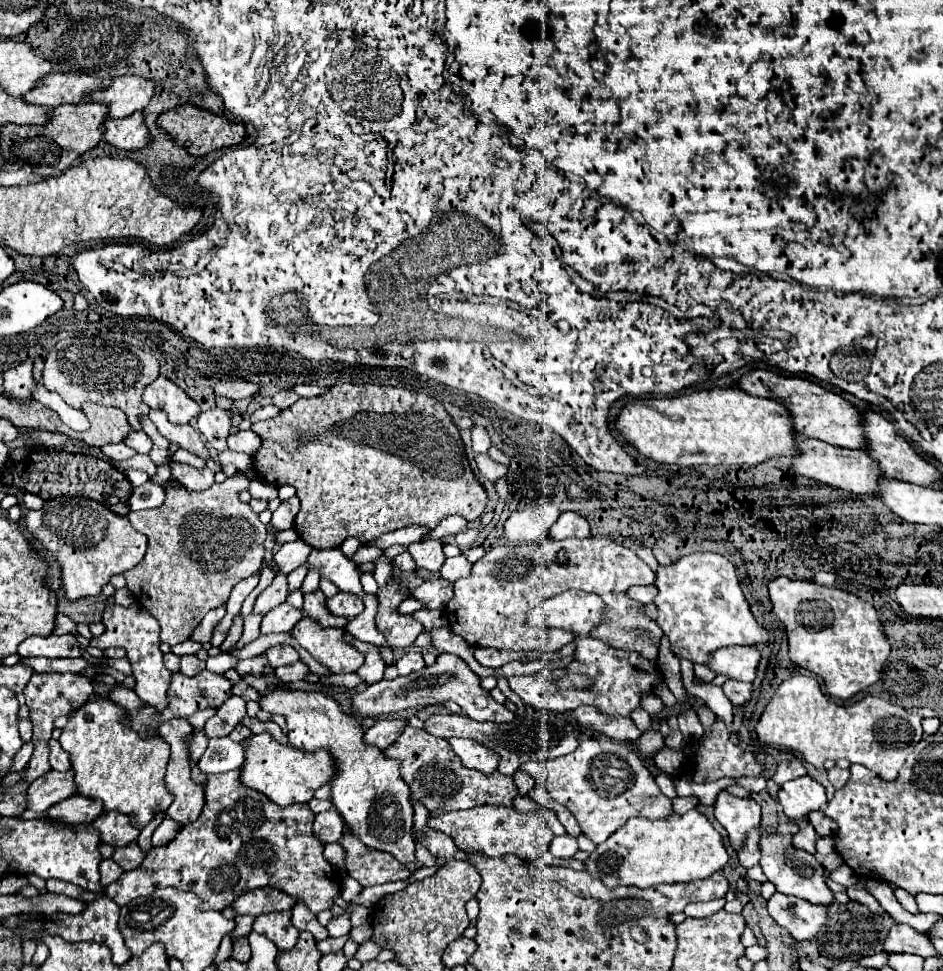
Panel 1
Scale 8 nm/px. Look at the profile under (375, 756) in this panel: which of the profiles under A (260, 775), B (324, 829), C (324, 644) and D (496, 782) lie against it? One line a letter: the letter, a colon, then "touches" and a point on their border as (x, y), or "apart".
A: touches (317, 749)
B: touches (340, 815)
C: apart
D: touches (400, 773)

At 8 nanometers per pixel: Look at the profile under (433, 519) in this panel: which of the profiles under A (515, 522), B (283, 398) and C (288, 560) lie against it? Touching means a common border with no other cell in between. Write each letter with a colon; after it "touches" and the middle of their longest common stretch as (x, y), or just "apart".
A: apart
B: touches (291, 405)
C: touches (306, 542)

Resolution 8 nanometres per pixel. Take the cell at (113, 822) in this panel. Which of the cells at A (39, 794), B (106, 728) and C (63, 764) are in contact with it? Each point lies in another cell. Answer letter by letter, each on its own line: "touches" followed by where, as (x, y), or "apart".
A: apart
B: touches (125, 815)
C: apart

